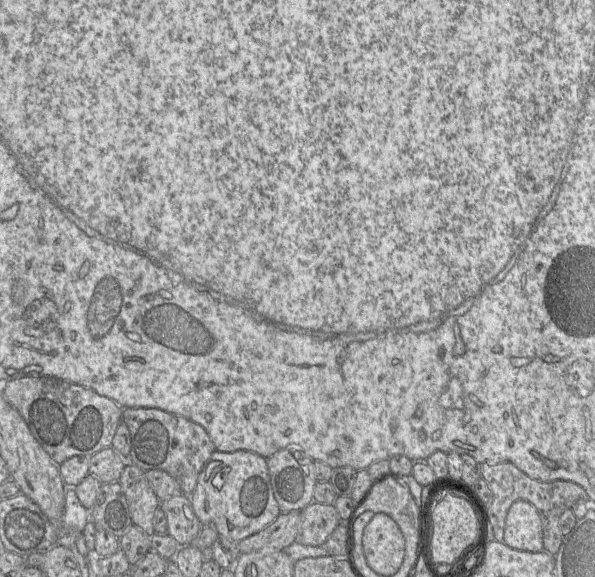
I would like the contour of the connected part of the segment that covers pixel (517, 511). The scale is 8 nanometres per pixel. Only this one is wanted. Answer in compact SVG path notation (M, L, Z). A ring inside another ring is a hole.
M525 500L511 505L505 521L503 543L520 551L544 550L542 522L534 505Z

